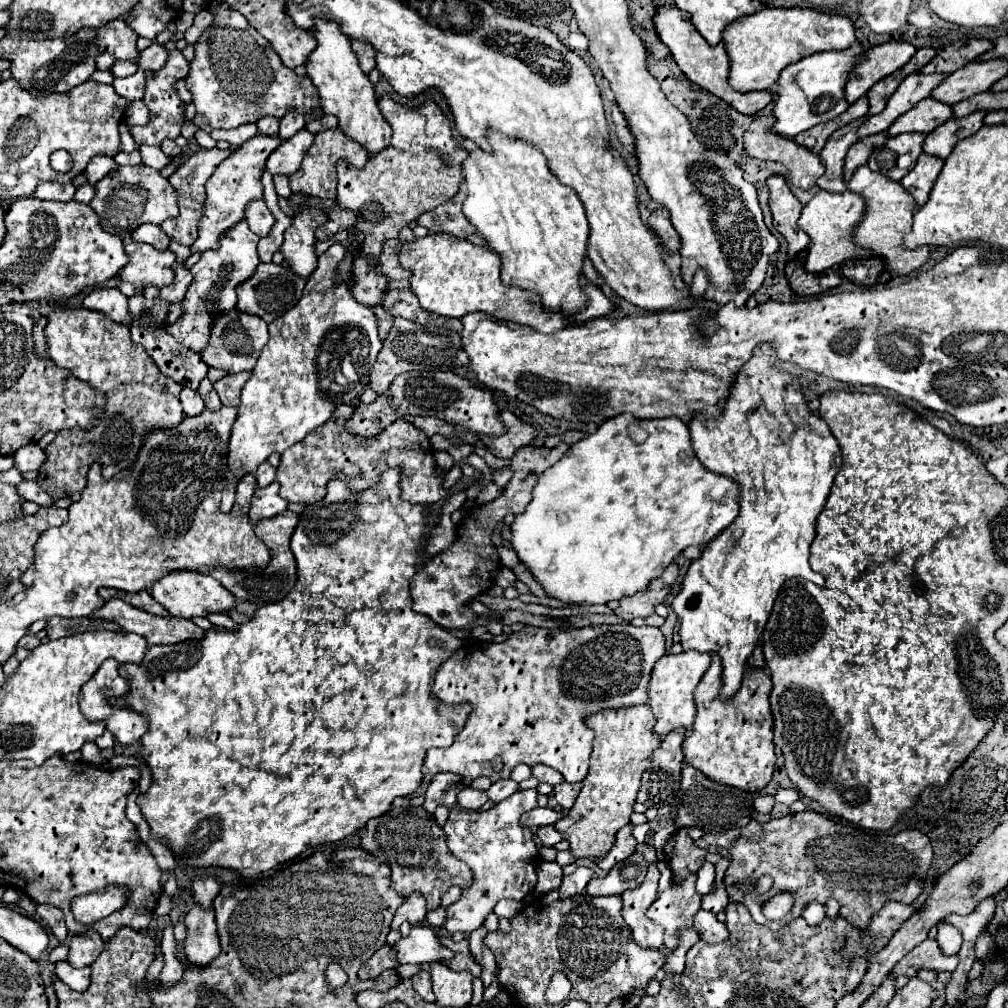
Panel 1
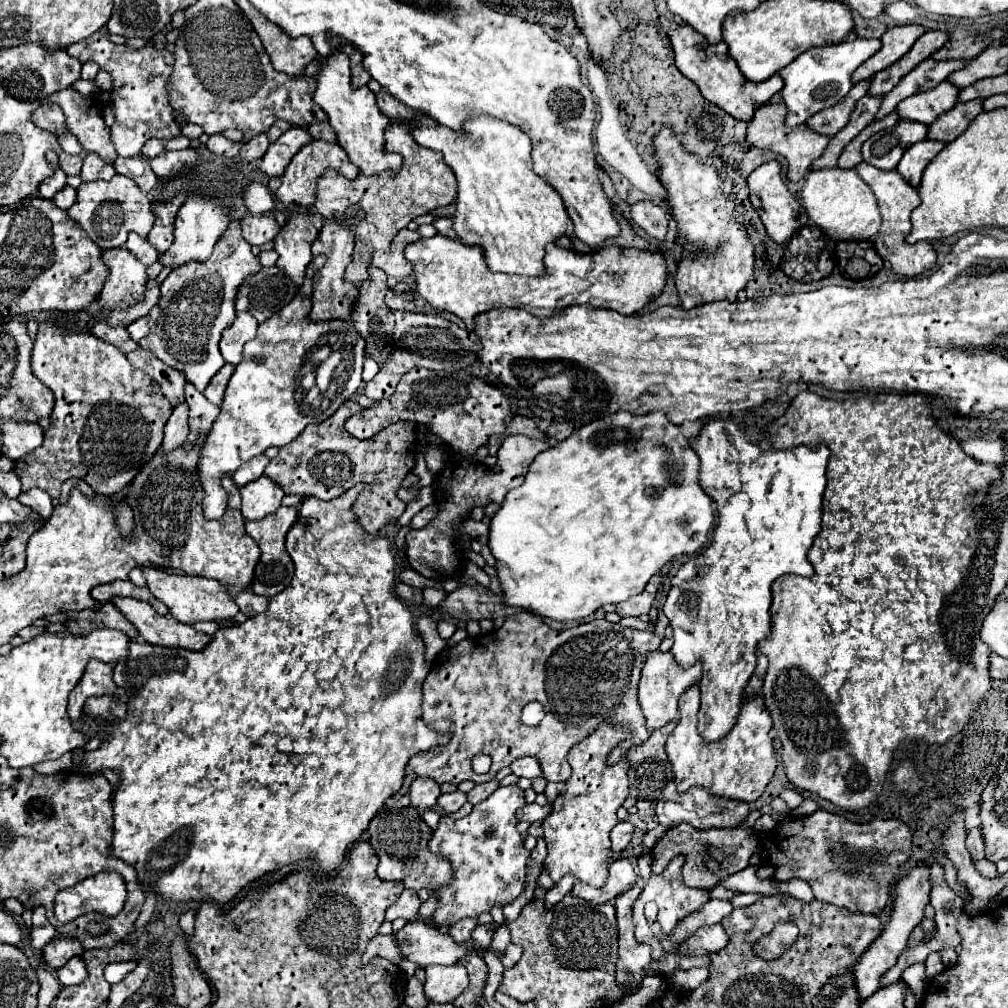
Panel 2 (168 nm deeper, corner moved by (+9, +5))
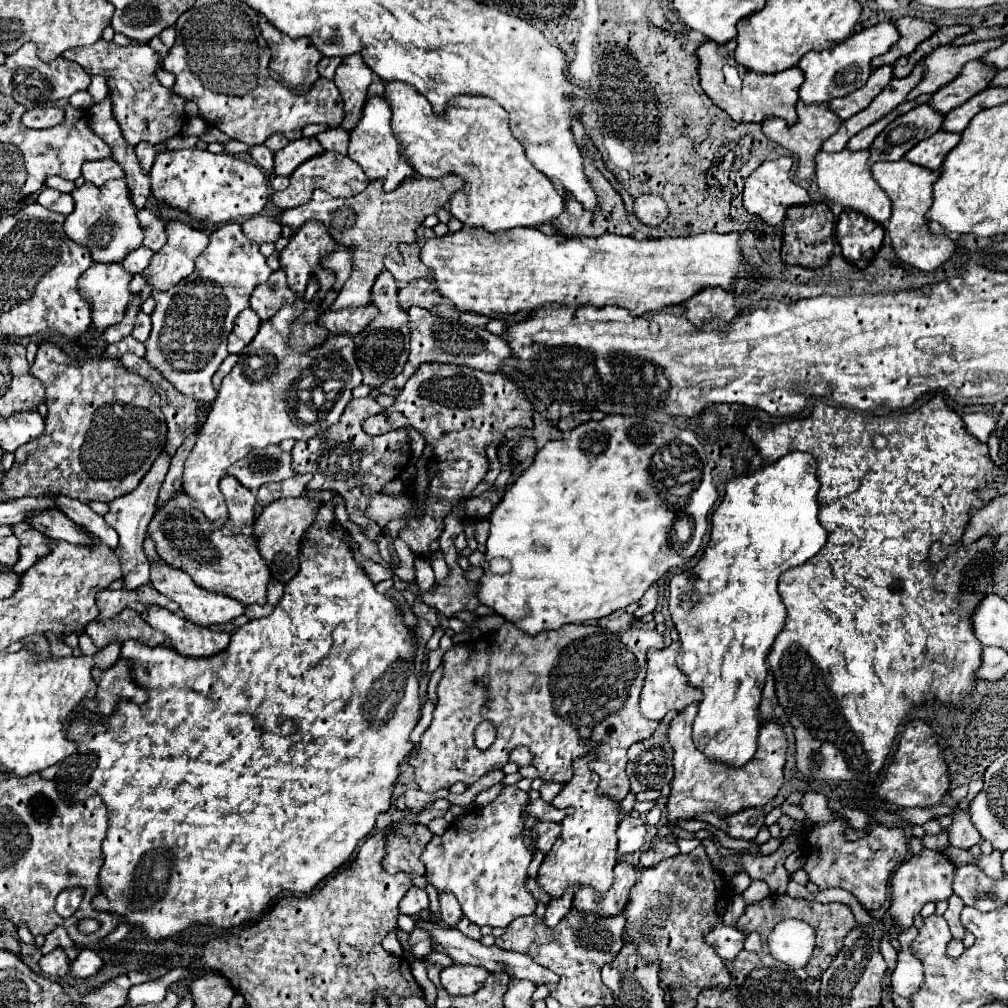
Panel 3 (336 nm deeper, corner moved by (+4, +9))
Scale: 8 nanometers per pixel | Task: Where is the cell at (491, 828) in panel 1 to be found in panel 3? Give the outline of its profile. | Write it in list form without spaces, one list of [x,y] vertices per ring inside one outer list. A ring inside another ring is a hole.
[[[515,785],[503,787],[503,791],[485,807],[477,807],[463,815],[459,821],[451,823],[443,835],[435,835],[427,849],[421,855],[421,861],[427,867],[427,881],[437,889],[437,893],[453,893],[461,903],[461,911],[467,919],[477,925],[507,927],[515,917],[535,913],[537,901],[525,889],[527,867],[533,859],[533,851],[523,843],[523,805],[529,801],[529,795]]]

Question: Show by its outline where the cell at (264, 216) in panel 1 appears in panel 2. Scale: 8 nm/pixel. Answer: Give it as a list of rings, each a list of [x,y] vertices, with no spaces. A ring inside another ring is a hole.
[[[248,215],[242,219],[242,237],[252,245],[264,245],[272,241],[280,231],[280,225],[272,215]]]

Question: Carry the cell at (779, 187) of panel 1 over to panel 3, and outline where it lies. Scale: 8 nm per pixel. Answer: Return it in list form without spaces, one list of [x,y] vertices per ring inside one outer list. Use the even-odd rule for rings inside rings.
[[[779,157],[779,159],[773,159],[773,161],[765,161],[765,163],[761,163],[761,165],[745,179],[743,205],[745,205],[745,209],[747,209],[749,213],[759,215],[767,225],[779,225],[779,223],[785,219],[789,207],[811,203],[809,193],[807,193],[801,185],[797,185],[797,183],[791,181],[791,177],[789,177],[791,165],[793,165],[793,159],[791,159],[791,157]]]

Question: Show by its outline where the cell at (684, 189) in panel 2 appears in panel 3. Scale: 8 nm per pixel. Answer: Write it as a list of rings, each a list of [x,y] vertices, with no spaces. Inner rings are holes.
[[[705,287],[701,291],[697,291],[691,299],[687,299],[685,309],[687,309],[687,317],[701,327],[707,319],[719,315],[727,321],[731,321],[737,315],[735,309],[735,291],[725,291],[719,287]]]

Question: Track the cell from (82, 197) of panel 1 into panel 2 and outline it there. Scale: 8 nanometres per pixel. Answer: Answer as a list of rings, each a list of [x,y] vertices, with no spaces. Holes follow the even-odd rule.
[[[64,187],[62,191],[58,191],[58,193],[52,197],[52,201],[54,201],[56,207],[60,207],[60,209],[66,211],[66,209],[72,207],[74,201],[76,201],[76,189],[72,189],[72,187]]]

